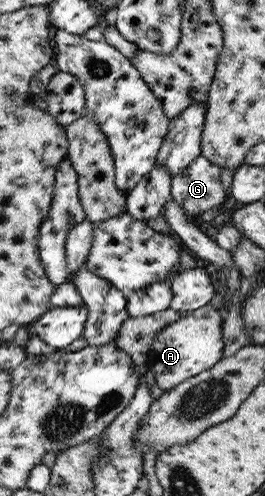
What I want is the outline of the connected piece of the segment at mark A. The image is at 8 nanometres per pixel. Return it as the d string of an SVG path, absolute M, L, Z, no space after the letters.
M206 304L197 310L187 312L174 320L171 324L166 324L153 339L148 350L147 367L152 368L154 382L157 387L165 392L173 390L177 384L196 376L197 374L209 370L220 358L223 350L222 339L222 318L212 305Z

